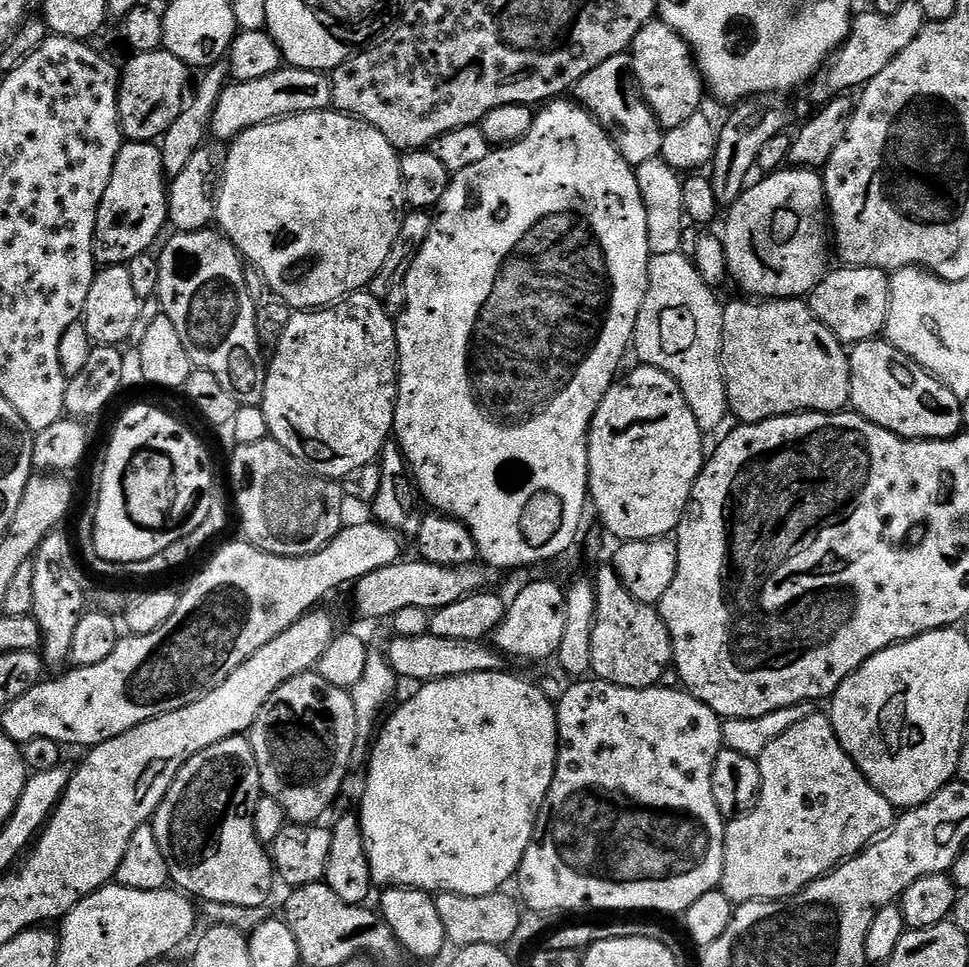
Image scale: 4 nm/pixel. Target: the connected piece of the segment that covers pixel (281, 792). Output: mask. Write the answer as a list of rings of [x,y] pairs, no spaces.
[[[313,670],[290,678],[262,706],[250,729],[258,767],[262,773],[262,788],[284,808],[284,815],[294,824],[316,824],[319,816],[331,806],[348,776],[352,751],[356,748],[358,715],[349,689],[330,686],[326,678]]]

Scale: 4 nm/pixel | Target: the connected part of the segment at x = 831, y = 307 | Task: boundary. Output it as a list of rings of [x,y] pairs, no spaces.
[[[833,267],[810,294],[813,314],[845,346],[879,337],[884,330],[884,319],[888,316],[889,273],[882,268],[839,267]]]

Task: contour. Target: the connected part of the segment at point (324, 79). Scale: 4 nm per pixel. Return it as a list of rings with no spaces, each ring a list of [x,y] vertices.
[[[281,66],[274,74],[266,78],[254,78],[250,82],[232,82],[220,93],[220,100],[216,103],[216,113],[212,115],[211,131],[216,131],[216,136],[225,142],[231,142],[247,128],[259,124],[268,124],[271,120],[280,120],[283,116],[297,116],[303,112],[322,112],[332,104],[332,82],[325,73]]]

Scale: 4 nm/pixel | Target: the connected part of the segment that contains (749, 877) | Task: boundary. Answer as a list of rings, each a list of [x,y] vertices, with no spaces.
[[[820,710],[802,718],[786,734],[774,738],[758,757],[760,798],[744,816],[727,821],[724,830],[724,869],[720,888],[733,902],[745,900],[786,900],[805,884],[831,872],[837,864],[851,860],[861,848],[884,835],[898,812],[891,802],[858,770],[836,737],[831,719]]]

